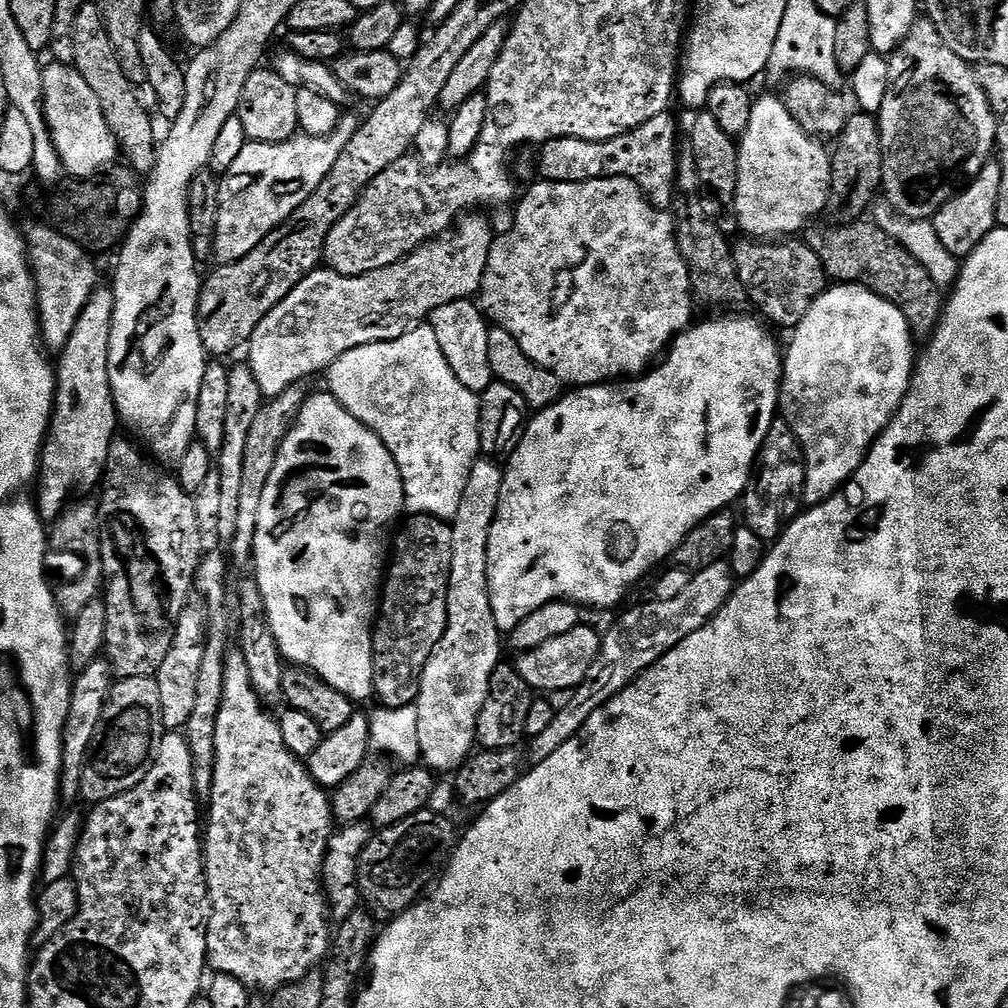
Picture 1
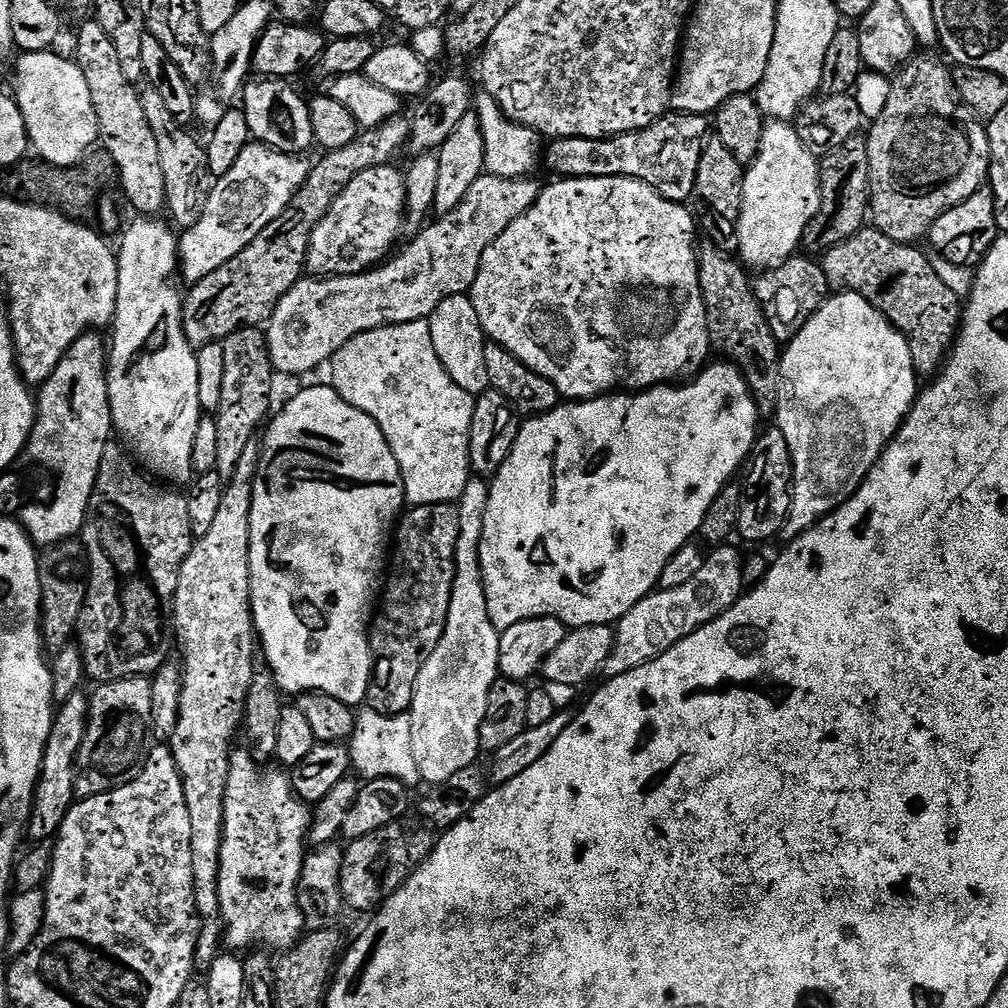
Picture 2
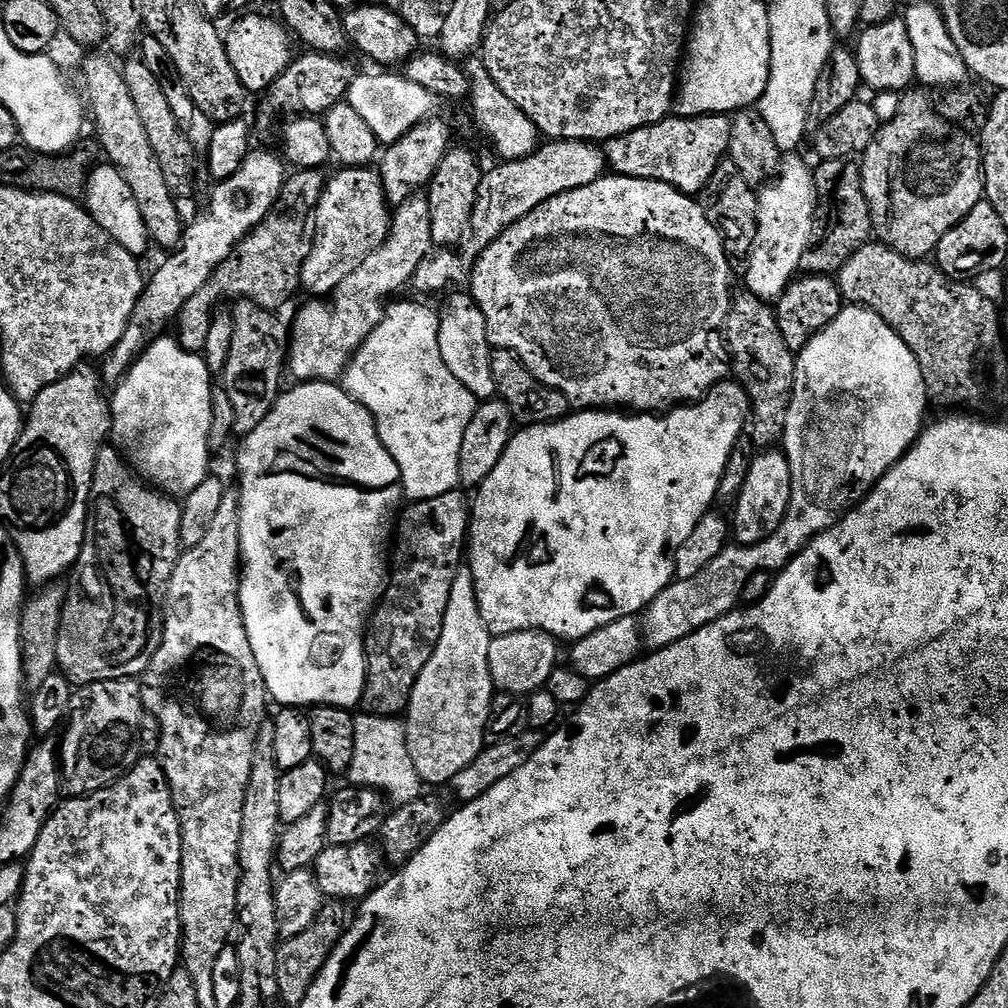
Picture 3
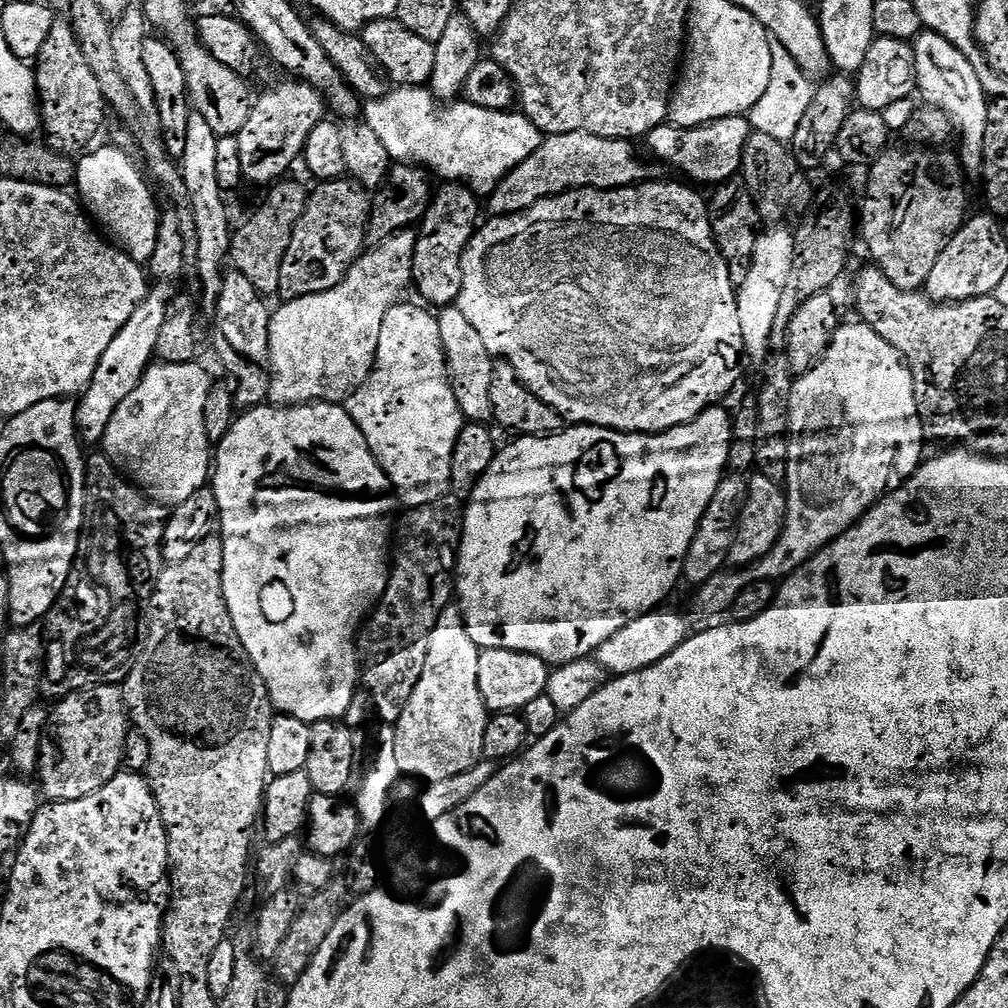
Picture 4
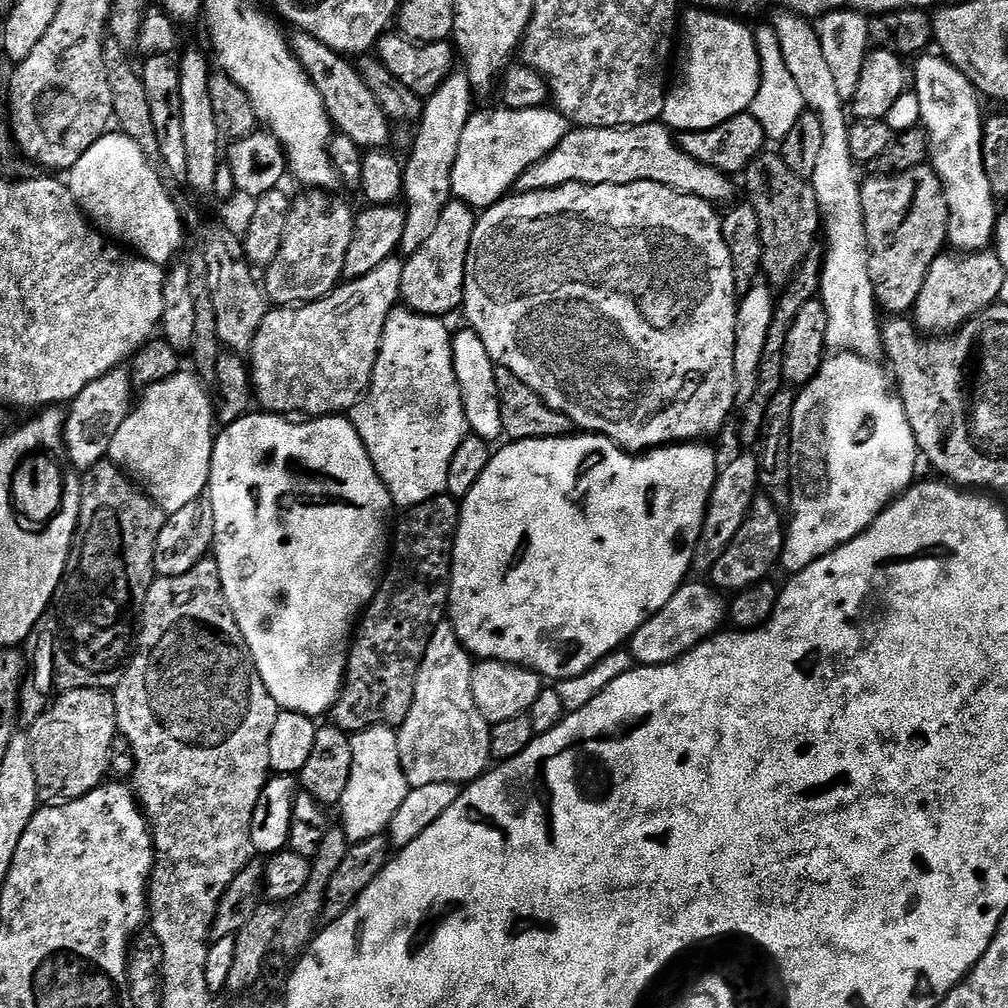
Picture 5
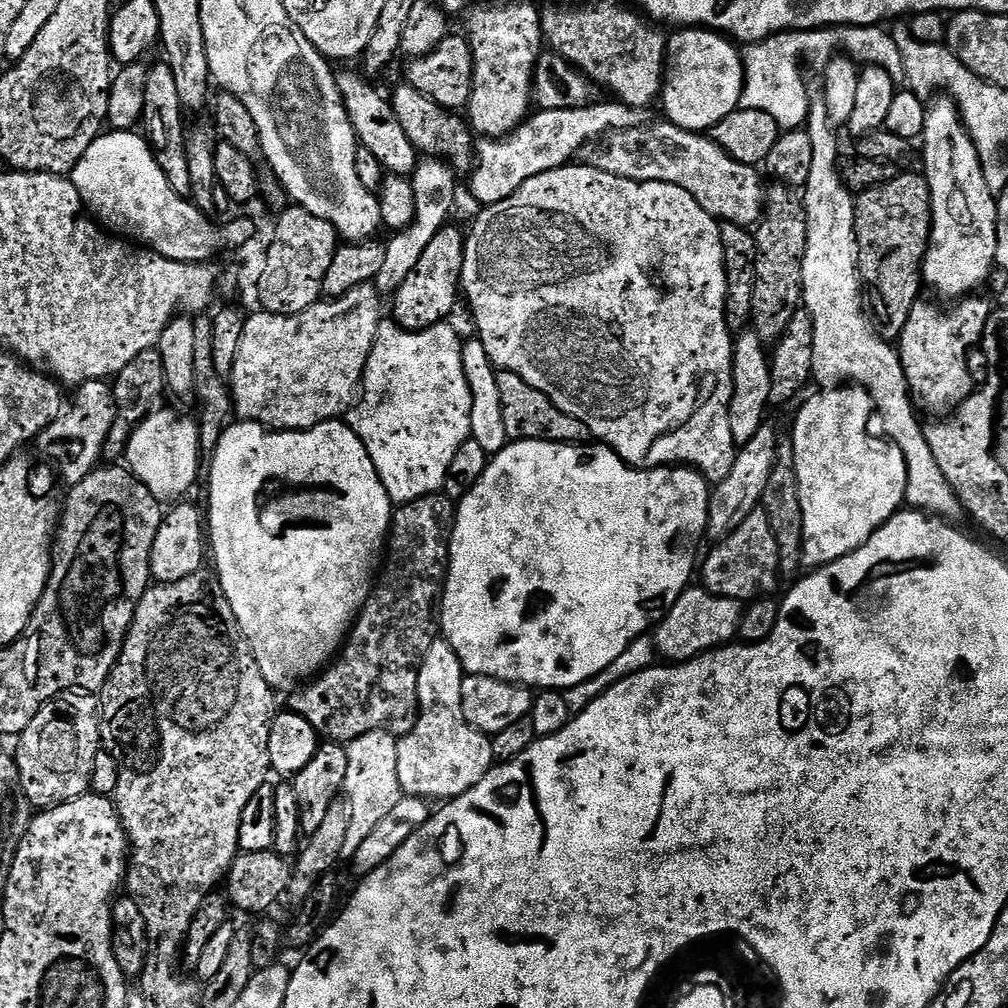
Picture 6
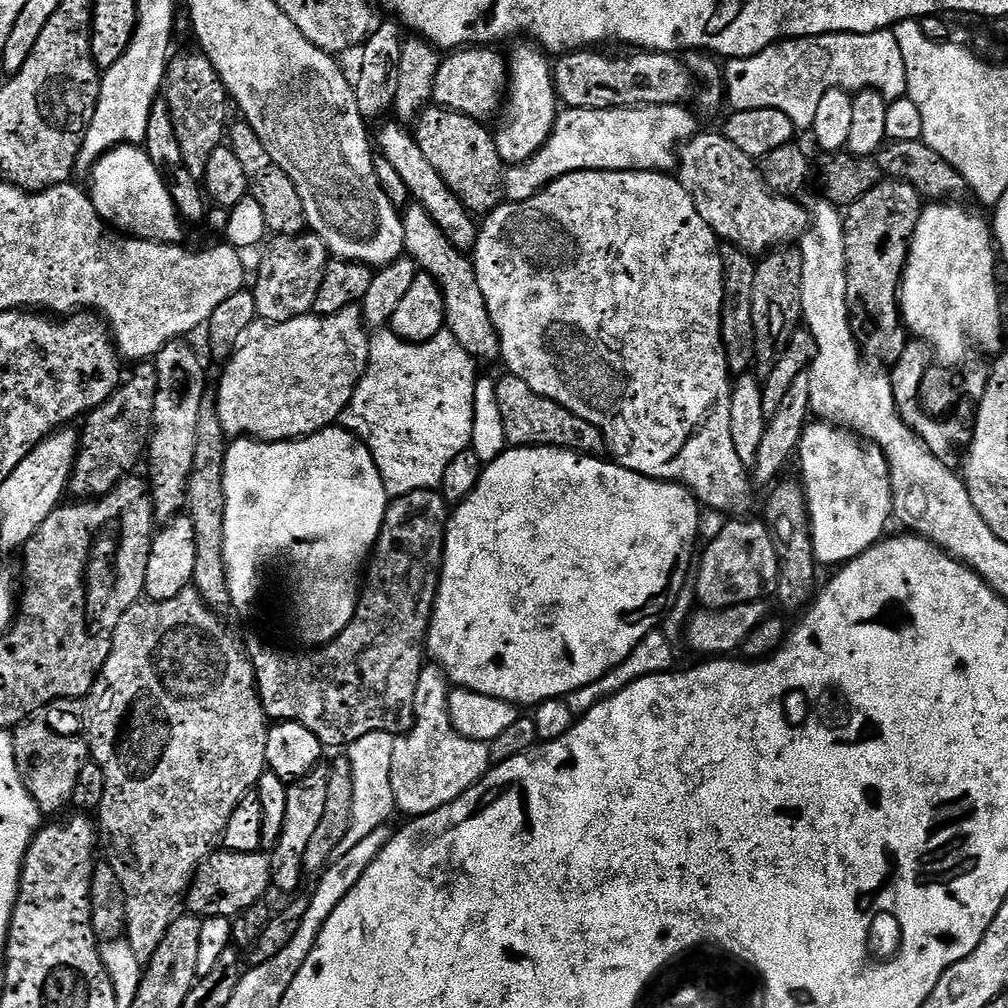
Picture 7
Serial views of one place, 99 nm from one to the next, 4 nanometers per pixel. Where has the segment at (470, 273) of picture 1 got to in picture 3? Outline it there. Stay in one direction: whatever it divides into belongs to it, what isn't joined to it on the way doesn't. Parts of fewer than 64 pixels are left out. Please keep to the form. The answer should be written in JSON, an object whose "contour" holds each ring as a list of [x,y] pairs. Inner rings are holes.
{"contour":[[[582,140],[544,142],[528,157],[497,164],[497,168],[489,172],[487,169],[481,175],[468,235],[458,248],[460,256],[456,250],[436,250],[425,256],[411,278],[411,287],[416,287],[420,292],[440,292],[447,284],[456,284],[463,276],[465,279],[471,273],[477,256],[487,250],[507,228],[514,226],[514,222],[526,218],[526,214],[558,194],[590,186],[606,172],[603,151],[595,143]]]}

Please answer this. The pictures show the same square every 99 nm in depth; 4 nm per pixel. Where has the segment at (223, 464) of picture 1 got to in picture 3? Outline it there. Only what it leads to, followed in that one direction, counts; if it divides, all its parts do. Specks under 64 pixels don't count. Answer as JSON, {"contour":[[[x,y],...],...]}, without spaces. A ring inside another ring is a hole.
{"contour":[[[239,299],[231,309],[234,322],[234,338],[230,341],[230,358],[226,358],[226,366],[222,373],[222,390],[230,398],[232,407],[231,435],[237,438],[248,436],[270,414],[276,400],[282,395],[280,375],[286,372],[286,336],[280,333],[280,324],[276,321],[275,311],[258,306],[252,300]]]}

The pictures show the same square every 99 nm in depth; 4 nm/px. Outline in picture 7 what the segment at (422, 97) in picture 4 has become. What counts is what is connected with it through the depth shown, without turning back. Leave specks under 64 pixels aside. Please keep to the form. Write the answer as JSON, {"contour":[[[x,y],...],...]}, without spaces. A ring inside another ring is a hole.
{"contour":[[[667,104],[666,106],[650,106],[643,105],[638,108],[599,108],[598,110],[582,110],[581,108],[565,107],[563,111],[557,115],[556,125],[550,134],[550,138],[546,142],[546,146],[542,146],[542,150],[538,150],[538,154],[534,154],[534,158],[530,158],[525,164],[511,165],[504,173],[504,195],[513,204],[518,202],[526,202],[526,198],[534,198],[534,194],[538,194],[546,186],[550,186],[550,182],[554,182],[563,176],[569,176],[575,172],[663,172],[671,173],[678,164],[678,149],[682,142],[687,142],[697,135],[696,120],[687,112],[687,107],[678,104]]]}

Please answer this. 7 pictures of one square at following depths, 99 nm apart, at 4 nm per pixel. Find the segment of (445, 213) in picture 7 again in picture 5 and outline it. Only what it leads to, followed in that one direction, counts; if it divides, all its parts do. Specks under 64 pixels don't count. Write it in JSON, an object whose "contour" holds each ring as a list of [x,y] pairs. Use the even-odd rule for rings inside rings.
{"contour":[[[296,30],[291,34],[292,53],[318,88],[318,94],[322,94],[322,102],[326,106],[329,118],[332,119],[335,131],[352,139],[362,150],[387,149],[388,135],[391,134],[393,125],[382,106],[378,106],[378,98],[374,98],[370,86],[366,86],[366,82],[360,77],[359,67],[353,61],[351,64],[348,61],[351,59],[335,52],[330,46],[318,42],[318,38],[314,38],[308,32]]]}

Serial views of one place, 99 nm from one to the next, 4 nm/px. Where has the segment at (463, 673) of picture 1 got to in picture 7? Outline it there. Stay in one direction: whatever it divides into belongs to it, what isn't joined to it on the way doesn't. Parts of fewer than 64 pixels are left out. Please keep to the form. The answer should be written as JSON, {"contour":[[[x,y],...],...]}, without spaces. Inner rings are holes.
{"contour":[[[425,666],[420,672],[418,678],[418,694],[414,698],[414,710],[416,711],[416,724],[408,733],[403,736],[397,736],[394,742],[394,759],[390,762],[390,786],[394,786],[394,798],[396,799],[396,807],[402,813],[405,812],[405,817],[415,818],[418,816],[425,816],[434,810],[438,810],[442,806],[446,806],[450,802],[454,802],[466,790],[470,790],[476,783],[481,780],[488,772],[490,761],[488,759],[488,745],[482,742],[474,742],[470,738],[462,738],[462,734],[458,734],[458,730],[454,730],[454,726],[450,720],[450,710],[448,709],[448,694],[450,691],[450,681],[439,667]]]}

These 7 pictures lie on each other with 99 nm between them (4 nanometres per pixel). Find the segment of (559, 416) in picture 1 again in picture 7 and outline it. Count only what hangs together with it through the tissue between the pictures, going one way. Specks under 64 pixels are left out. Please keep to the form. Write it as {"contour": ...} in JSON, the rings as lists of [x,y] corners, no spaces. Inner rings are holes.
{"contour":[[[509,447],[499,458],[485,467],[478,486],[474,486],[474,490],[466,500],[455,505],[454,511],[448,517],[448,528],[444,531],[444,566],[440,570],[440,589],[436,595],[436,609],[432,612],[432,624],[428,627],[427,655],[431,659],[433,656],[437,660],[433,661],[455,687],[474,690],[478,694],[490,694],[490,698],[502,698],[508,704],[517,706],[523,706],[523,704],[535,706],[541,704],[543,700],[559,700],[569,696],[572,691],[590,686],[596,680],[602,679],[608,672],[618,667],[631,654],[634,646],[638,646],[638,642],[642,642],[642,638],[646,638],[646,634],[657,631],[658,624],[655,624],[655,620],[658,619],[657,621],[659,621],[667,613],[668,609],[675,604],[680,591],[689,583],[690,573],[694,568],[694,557],[698,552],[696,539],[700,536],[700,511],[702,511],[700,501],[692,495],[692,491],[688,488],[683,488],[680,484],[674,484],[671,480],[651,480],[649,476],[631,472],[629,468],[624,468],[611,459],[586,456],[578,452],[567,452],[565,448]]]}

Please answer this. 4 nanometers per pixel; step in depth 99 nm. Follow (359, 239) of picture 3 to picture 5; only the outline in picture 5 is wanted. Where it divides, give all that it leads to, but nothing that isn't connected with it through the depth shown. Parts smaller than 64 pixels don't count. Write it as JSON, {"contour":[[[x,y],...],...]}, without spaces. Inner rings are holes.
{"contour":[[[304,190],[301,193],[292,200],[282,250],[278,250],[278,258],[274,258],[262,276],[264,295],[276,306],[299,306],[321,300],[341,283],[346,249],[356,225],[354,208],[332,196],[336,194],[331,191]]]}

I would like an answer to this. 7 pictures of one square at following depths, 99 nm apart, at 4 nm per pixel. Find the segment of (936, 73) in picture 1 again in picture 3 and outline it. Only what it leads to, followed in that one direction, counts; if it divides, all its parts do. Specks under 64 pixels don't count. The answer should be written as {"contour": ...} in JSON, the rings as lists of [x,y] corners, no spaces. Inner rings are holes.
{"contour":[[[908,90],[900,97],[900,112],[881,123],[874,142],[864,151],[860,164],[863,190],[872,207],[872,230],[875,239],[893,248],[909,260],[924,260],[935,253],[938,242],[954,226],[961,224],[978,206],[984,195],[984,159],[975,135],[951,124],[934,107],[929,93]]]}

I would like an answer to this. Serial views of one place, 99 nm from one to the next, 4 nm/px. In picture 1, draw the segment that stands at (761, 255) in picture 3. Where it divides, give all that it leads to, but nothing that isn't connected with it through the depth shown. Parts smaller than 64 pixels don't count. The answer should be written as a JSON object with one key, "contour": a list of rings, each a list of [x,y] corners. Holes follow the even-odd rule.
{"contour":[[[779,95],[753,99],[750,110],[750,124],[743,136],[739,137],[738,147],[738,186],[734,197],[736,220],[740,223],[741,233],[752,238],[788,238],[801,228],[807,229],[810,222],[820,211],[830,204],[832,191],[832,157],[829,149],[817,137],[812,136],[786,110]]]}

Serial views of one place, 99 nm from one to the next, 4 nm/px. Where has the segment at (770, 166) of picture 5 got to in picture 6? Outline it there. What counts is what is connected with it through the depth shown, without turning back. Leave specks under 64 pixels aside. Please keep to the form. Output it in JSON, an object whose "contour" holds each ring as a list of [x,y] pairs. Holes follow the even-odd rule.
{"contour":[[[779,182],[773,183],[766,192],[766,203],[760,218],[760,223],[755,225],[754,235],[756,238],[756,245],[758,246],[758,274],[756,275],[756,285],[754,286],[754,302],[752,303],[752,318],[751,323],[754,325],[754,330],[764,341],[765,345],[775,345],[776,341],[783,336],[786,326],[790,326],[790,318],[794,318],[796,312],[801,311],[804,303],[804,283],[802,282],[802,262],[806,258],[806,238],[808,237],[808,219],[804,213],[804,205],[801,197],[797,195],[793,189],[789,188],[787,184]]]}

